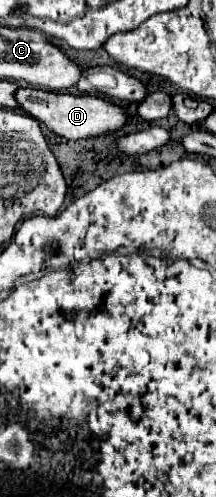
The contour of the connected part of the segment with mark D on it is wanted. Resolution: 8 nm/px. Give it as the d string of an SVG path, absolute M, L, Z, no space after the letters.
M18 88L16 90L16 102L22 110L26 110L34 120L46 124L52 132L58 136L64 136L68 140L78 140L78 138L92 138L104 132L118 130L126 116L122 108L104 102L98 96L74 96L74 94L60 94L60 92L46 92L38 88Z

